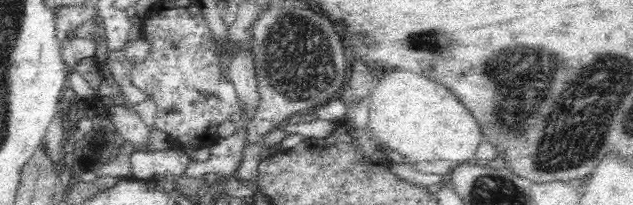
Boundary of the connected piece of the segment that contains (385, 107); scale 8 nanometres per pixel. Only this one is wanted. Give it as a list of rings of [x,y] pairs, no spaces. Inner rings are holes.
[[[393,71],[385,75],[373,95],[369,107],[368,126],[389,150],[396,151],[400,162],[425,173],[429,161],[472,163],[485,139],[481,126],[453,93],[443,85],[409,71]]]

